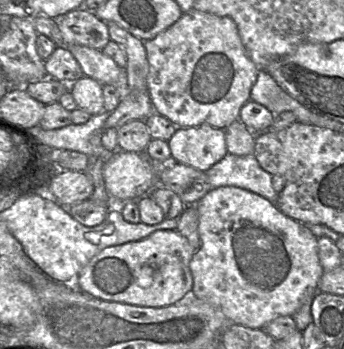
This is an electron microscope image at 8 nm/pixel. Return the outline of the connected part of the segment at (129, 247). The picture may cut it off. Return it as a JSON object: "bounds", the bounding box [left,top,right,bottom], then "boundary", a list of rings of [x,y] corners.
{"bounds":[73,230,195,307],"boundary":[[[158,230],[142,240],[103,249],[73,283],[82,292],[106,301],[143,307],[169,306],[191,294],[193,278],[189,265],[195,252],[177,230]]]}

